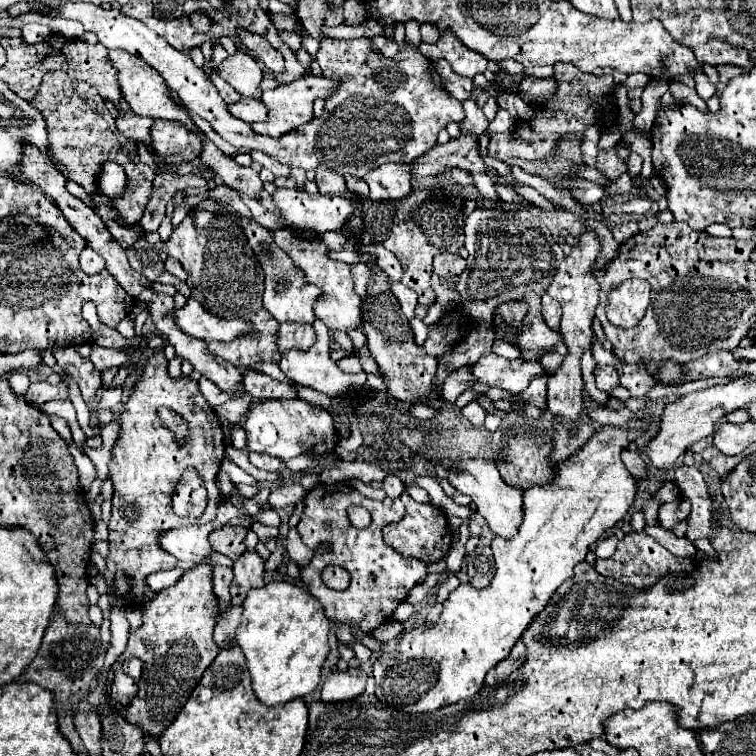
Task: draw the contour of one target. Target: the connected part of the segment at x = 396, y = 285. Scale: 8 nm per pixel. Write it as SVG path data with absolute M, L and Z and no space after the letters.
M389 280L389 286L391 286L393 296L399 300L403 314L411 320L411 318L415 316L413 310L415 310L415 306L417 306L417 294L415 294L411 288L405 288L401 282L395 282L395 280Z

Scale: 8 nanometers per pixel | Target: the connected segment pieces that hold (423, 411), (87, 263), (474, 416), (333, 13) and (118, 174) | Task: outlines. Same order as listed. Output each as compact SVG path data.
M423 404L411 405L409 411L413 417L421 421L431 419L432 416L436 413L435 409Z
M85 248L79 256L79 262L81 262L83 272L87 274L97 274L105 268L105 260L97 252L93 252L93 248Z
M473 400L473 402L469 402L463 410L461 410L461 414L471 422L471 424L483 424L485 422L485 410Z
M331 6L325 16L324 24L328 27L339 26L344 22L344 14L342 7Z
M117 162L101 164L99 176L97 176L97 194L107 200L113 200L117 196L123 196L125 188L127 188L125 170L121 170Z

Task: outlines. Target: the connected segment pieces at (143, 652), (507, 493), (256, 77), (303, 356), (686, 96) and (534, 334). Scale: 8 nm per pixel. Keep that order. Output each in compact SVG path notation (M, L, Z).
M203 566L185 572L175 586L161 590L145 604L143 624L137 630L131 630L127 650L117 658L117 666L131 656L141 658L143 662L141 694L125 712L125 720L141 728L143 736L155 740L161 738L161 732L175 720L191 690L199 684L203 672L219 654L219 646L213 640L215 616L217 598L213 594L211 570L203 570Z
M461 460L449 472L447 480L455 490L471 496L471 500L477 506L477 512L487 520L489 528L497 536L509 538L509 536L513 536L513 532L517 532L517 528L521 526L521 516L523 516L523 490L511 488L509 484L505 484L499 476L499 470L495 468L495 462L491 462L491 460Z
M237 50L233 56L227 56L215 72L229 82L241 96L255 96L261 82L261 64L251 60L249 54Z
M316 318L313 323L315 332L317 332L317 342L313 348L301 352L301 350L291 350L283 354L279 368L287 374L297 384L309 386L317 392L327 394L329 398L341 396L339 386L335 390L333 386L333 376L343 374L339 366L330 358L330 334L325 324Z
M671 82L671 84L669 84L669 92L673 94L673 98L675 98L677 104L691 104L691 106L695 106L697 110L707 112L707 102L695 92L695 88L685 86L683 82Z
M529 292L523 296L527 302L529 314L525 316L525 324L521 326L521 332L517 332L517 346L519 350L537 350L541 352L539 362L549 368L553 374L561 362L563 356L557 354L553 348L557 342L563 342L563 336L559 330L553 330L547 326L547 322L541 316L541 296L535 292Z

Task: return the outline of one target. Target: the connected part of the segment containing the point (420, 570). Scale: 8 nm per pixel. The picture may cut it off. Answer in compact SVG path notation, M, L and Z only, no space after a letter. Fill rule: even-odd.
M317 484L305 496L305 510L297 524L301 540L309 548L317 548L317 544L331 542L331 554L315 552L311 562L299 568L301 582L315 598L319 598L321 604L325 604L325 616L331 622L335 622L335 624L341 622L341 624L349 626L355 642L361 642L363 636L371 638L379 626L387 624L391 620L395 608L401 602L405 602L409 590L427 576L425 562L407 560L383 542L381 528L393 520L401 520L403 514L405 514L405 508L399 498L397 498L395 506L387 508L387 506L383 506L383 502L369 500L369 498L361 496L357 490L343 486L343 484ZM349 504L365 506L373 518L371 526L367 526L363 530L355 528L347 518ZM327 564L343 566L351 574L351 584L347 590L337 592L323 584L321 572Z

